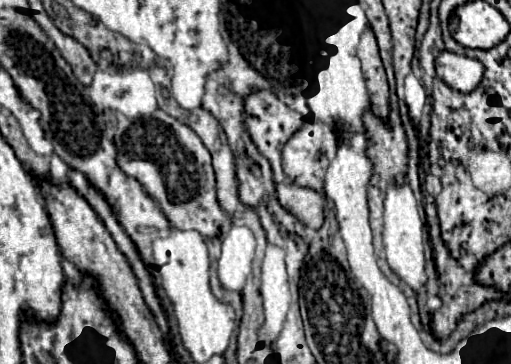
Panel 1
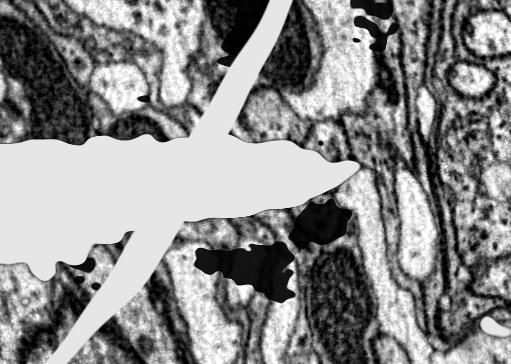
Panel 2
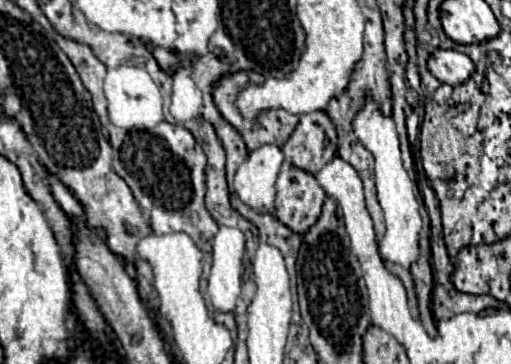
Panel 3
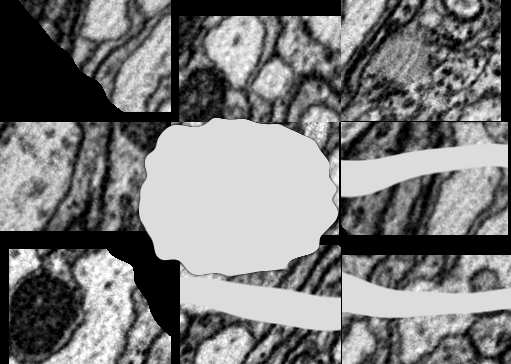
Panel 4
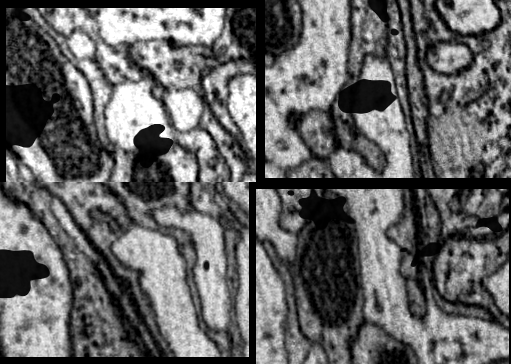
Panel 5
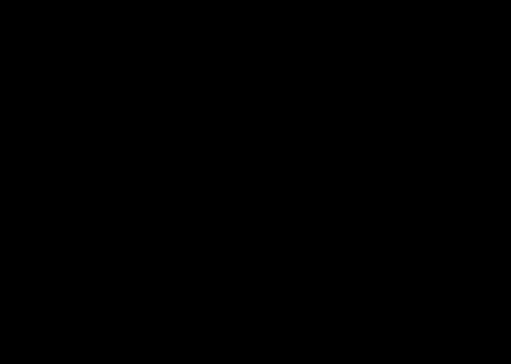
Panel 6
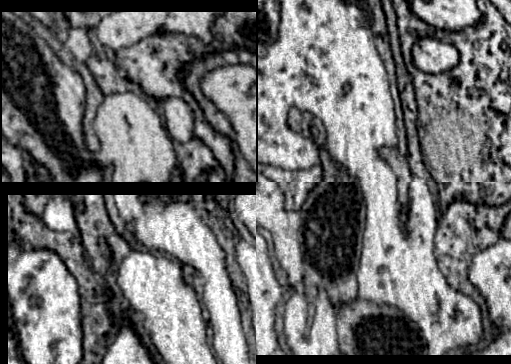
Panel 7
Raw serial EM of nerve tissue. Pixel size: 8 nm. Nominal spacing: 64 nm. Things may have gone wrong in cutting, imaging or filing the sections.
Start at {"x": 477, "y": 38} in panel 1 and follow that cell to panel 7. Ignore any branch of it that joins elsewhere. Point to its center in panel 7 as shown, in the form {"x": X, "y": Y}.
{"x": 446, "y": 4}

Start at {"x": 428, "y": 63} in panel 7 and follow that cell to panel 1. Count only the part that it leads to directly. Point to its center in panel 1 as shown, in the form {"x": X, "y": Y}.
{"x": 461, "y": 73}

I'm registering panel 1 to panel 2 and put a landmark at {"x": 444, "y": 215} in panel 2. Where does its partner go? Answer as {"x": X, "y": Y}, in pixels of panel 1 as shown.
{"x": 429, "y": 205}

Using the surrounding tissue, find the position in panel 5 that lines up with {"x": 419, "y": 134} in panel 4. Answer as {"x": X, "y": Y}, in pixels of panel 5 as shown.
{"x": 106, "y": 279}

